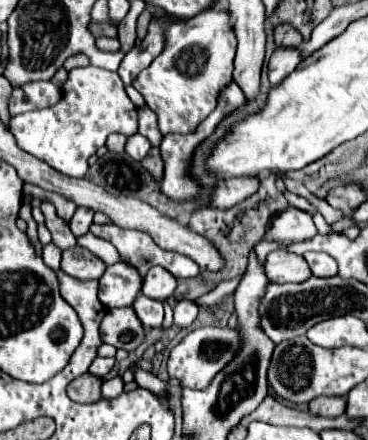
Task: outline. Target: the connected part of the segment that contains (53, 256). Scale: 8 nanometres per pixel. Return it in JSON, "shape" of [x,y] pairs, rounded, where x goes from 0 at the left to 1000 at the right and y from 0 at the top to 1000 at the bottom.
{"shape":[[[141,550],[130,559],[120,559],[120,573],[114,573],[114,591],[125,595],[130,609],[141,609],[147,618],[163,614],[163,582],[168,582],[168,568],[152,564]]]}

